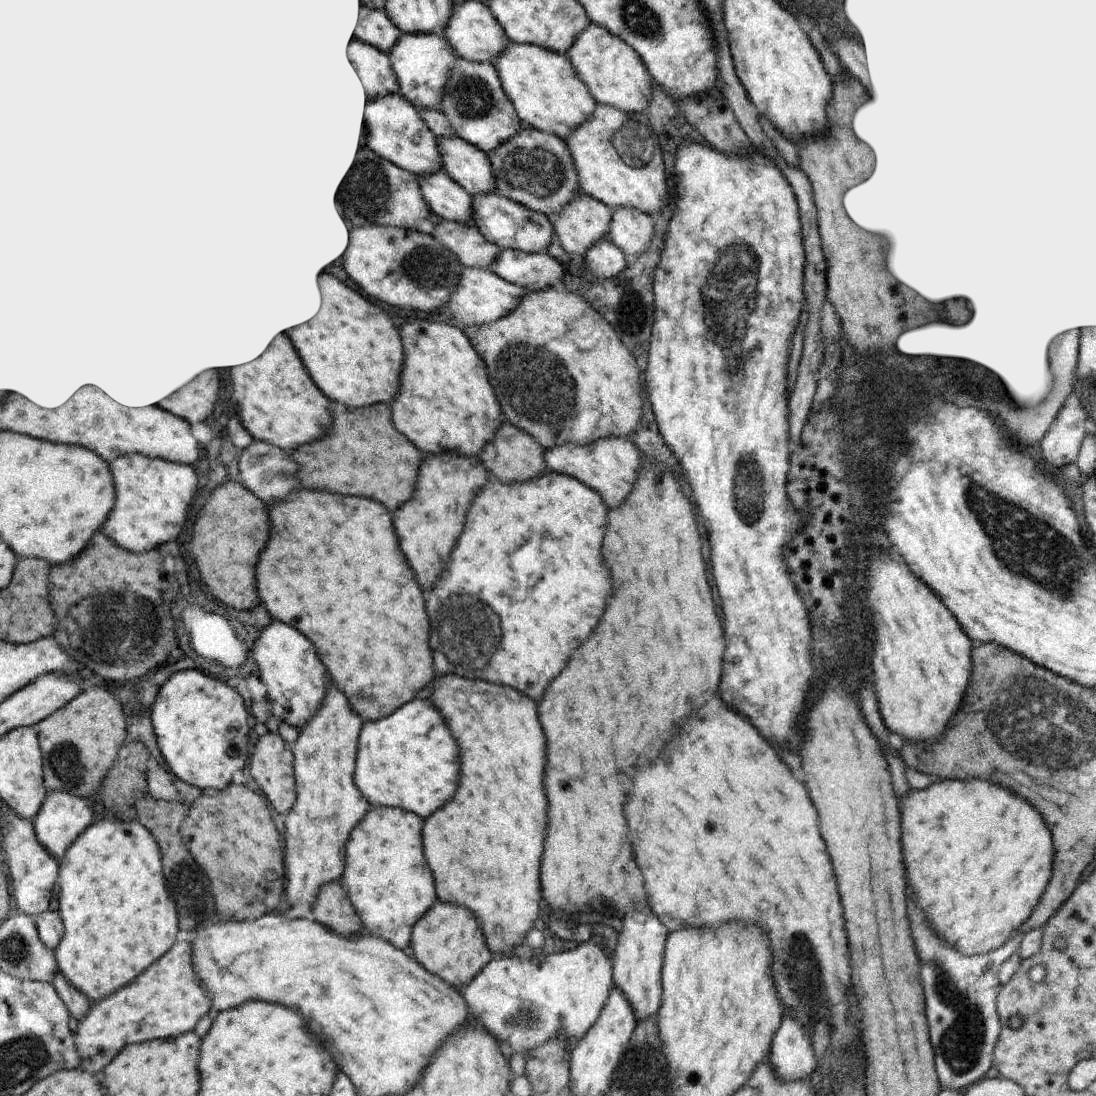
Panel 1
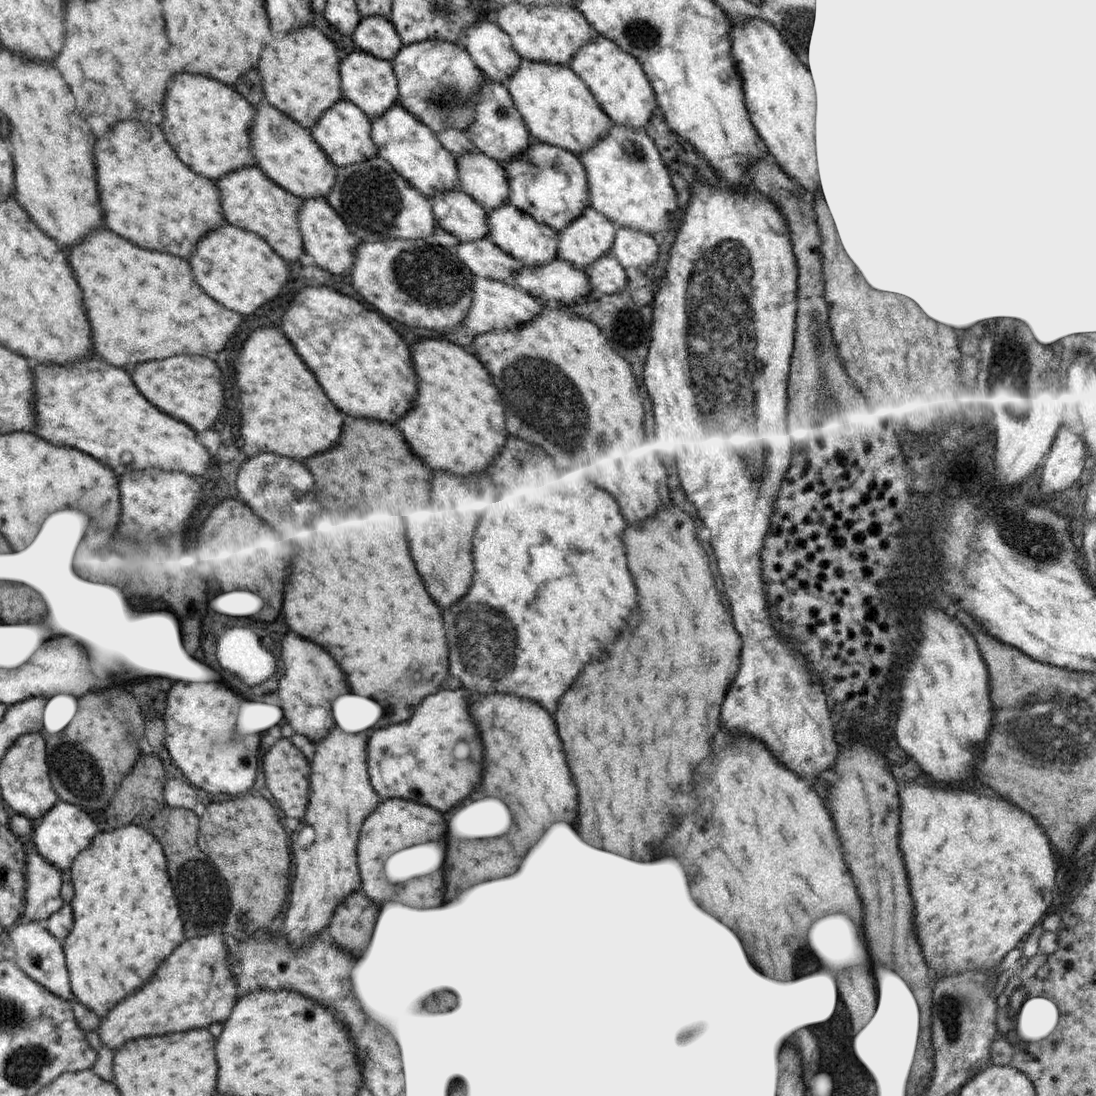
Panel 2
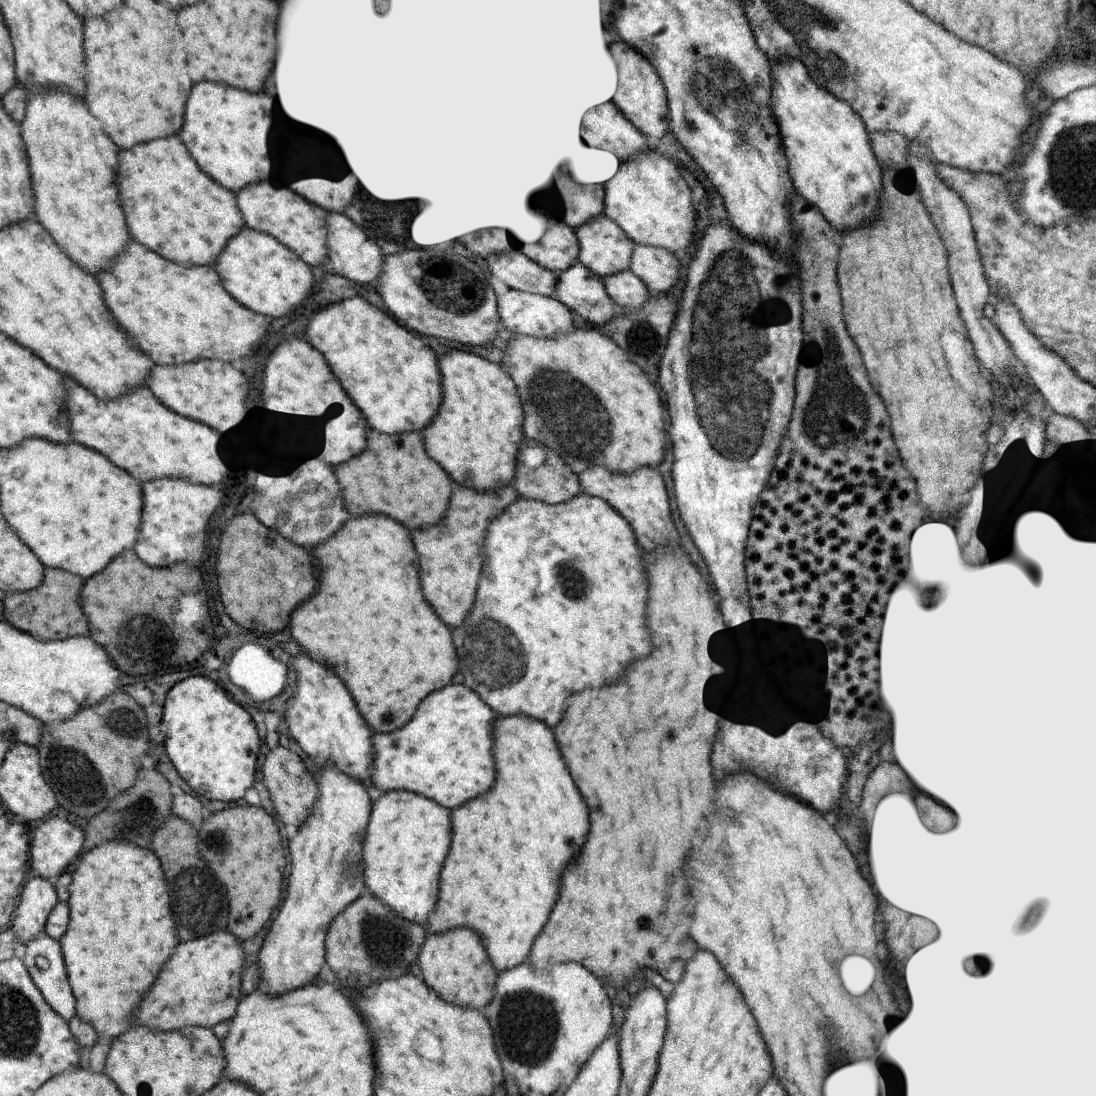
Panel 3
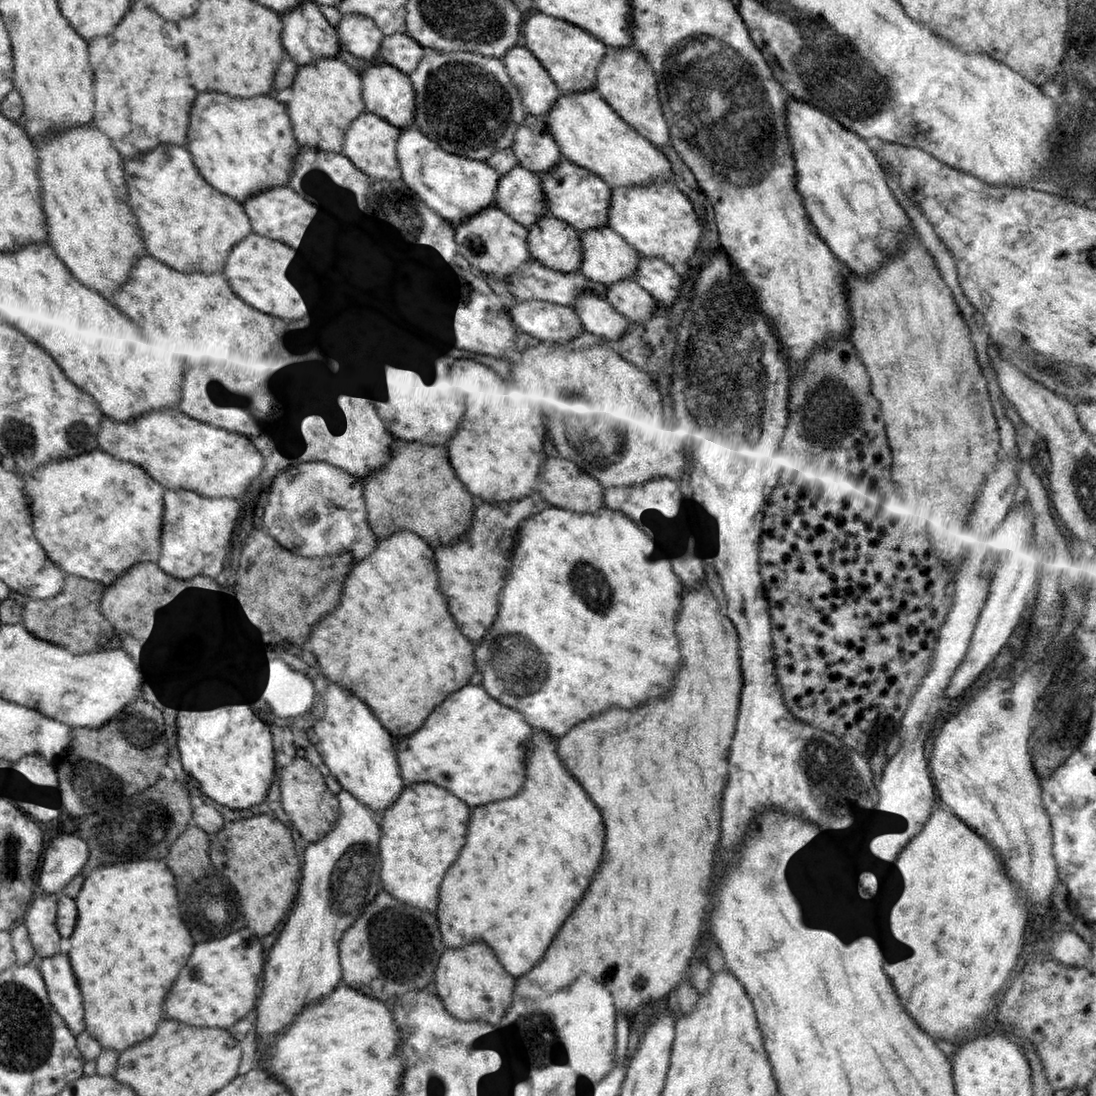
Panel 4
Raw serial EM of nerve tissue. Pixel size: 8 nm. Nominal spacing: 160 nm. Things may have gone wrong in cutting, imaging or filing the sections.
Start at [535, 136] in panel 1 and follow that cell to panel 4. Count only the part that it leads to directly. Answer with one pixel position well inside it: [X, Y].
[573, 194]

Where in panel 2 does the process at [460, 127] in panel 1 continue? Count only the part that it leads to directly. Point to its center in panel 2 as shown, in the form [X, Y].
[499, 131]

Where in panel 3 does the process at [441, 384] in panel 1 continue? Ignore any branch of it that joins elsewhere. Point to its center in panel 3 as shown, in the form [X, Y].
[477, 435]

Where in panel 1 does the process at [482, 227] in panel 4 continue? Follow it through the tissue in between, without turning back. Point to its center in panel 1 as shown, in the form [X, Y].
[452, 203]

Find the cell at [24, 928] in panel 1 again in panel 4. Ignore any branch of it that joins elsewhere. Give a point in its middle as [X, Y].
[65, 990]

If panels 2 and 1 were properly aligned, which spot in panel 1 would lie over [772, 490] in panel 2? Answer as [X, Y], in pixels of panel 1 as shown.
[765, 492]

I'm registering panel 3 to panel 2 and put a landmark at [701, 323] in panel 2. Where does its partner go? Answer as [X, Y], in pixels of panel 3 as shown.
[708, 322]

